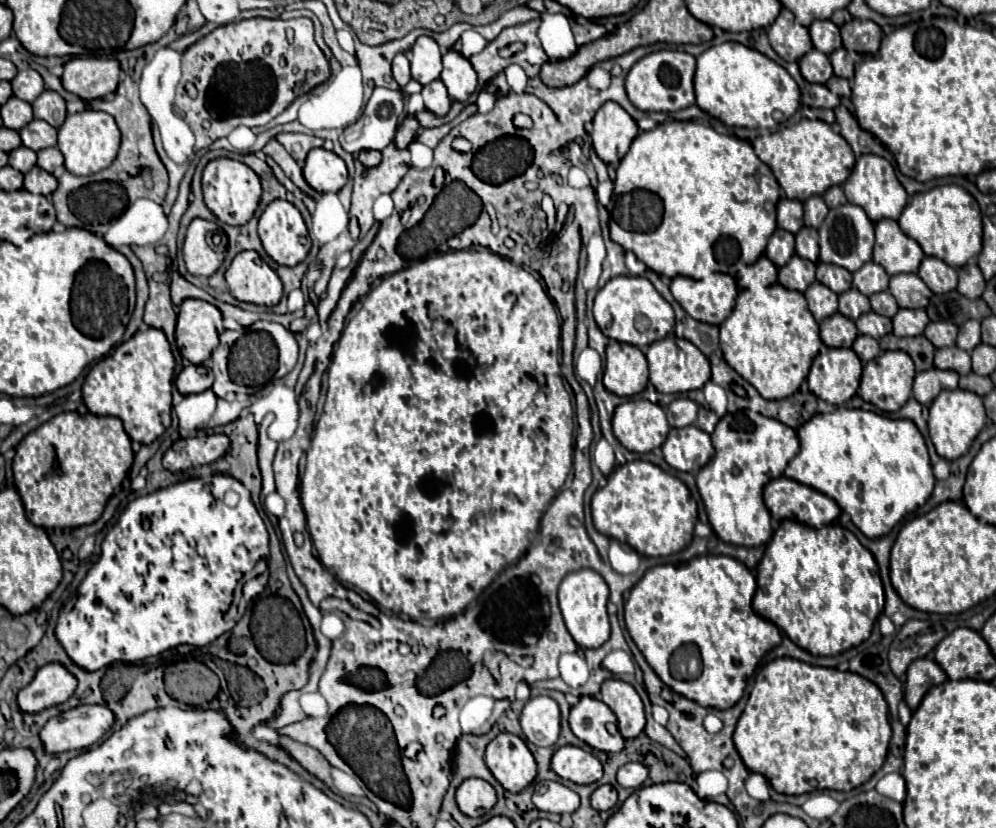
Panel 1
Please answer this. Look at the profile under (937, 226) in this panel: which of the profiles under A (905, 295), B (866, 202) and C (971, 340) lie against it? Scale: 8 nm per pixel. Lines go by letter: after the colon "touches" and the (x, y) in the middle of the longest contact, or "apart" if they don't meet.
A: apart
B: touches (904, 208)
C: apart

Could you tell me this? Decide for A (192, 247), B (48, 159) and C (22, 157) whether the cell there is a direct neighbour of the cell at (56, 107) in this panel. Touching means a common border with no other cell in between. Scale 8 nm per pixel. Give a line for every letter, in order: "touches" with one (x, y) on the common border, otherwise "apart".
A: apart
B: apart
C: apart

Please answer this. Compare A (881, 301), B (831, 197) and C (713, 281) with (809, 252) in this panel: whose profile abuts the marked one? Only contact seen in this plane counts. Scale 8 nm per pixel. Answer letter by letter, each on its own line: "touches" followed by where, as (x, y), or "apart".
A: apart
B: apart
C: apart

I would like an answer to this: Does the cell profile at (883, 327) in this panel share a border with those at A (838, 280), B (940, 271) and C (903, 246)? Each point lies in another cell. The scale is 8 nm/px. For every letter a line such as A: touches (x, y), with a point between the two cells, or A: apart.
A: apart
B: apart
C: apart

